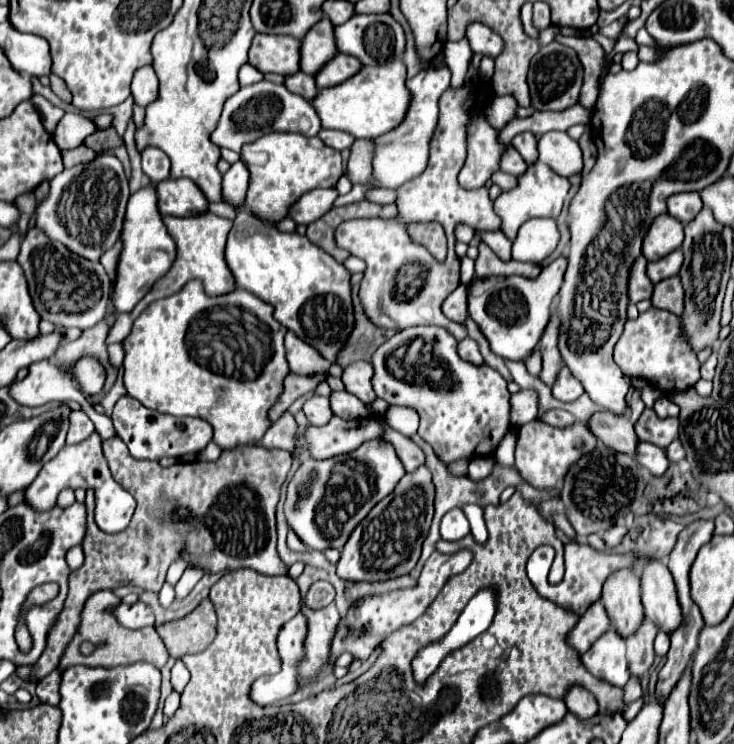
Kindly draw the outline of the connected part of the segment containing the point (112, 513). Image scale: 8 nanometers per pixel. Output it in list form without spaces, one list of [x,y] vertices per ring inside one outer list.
[[[93,432],[89,438],[85,438],[79,444],[73,446],[65,446],[61,450],[61,454],[57,454],[57,458],[53,458],[53,462],[47,462],[39,476],[33,480],[33,484],[27,488],[25,494],[25,502],[29,502],[33,508],[37,510],[49,510],[51,506],[55,506],[57,502],[57,494],[63,488],[93,488],[99,494],[99,506],[95,508],[95,522],[103,532],[107,534],[115,534],[121,532],[129,526],[129,520],[135,512],[135,500],[133,496],[123,490],[111,476],[103,450],[101,450],[101,438],[97,432]]]

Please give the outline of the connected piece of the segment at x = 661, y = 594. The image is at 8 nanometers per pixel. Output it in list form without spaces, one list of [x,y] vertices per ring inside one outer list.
[[[649,560],[641,574],[641,598],[645,616],[659,628],[659,632],[673,634],[681,622],[681,606],[677,600],[675,582],[667,566],[657,560]]]

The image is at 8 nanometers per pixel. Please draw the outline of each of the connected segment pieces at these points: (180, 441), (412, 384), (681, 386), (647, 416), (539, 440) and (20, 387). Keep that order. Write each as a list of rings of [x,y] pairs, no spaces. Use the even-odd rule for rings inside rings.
[[[123,396],[117,400],[111,418],[117,436],[127,444],[133,458],[145,458],[145,460],[161,460],[163,456],[179,458],[181,454],[201,452],[213,438],[213,428],[209,422],[201,418],[191,418],[191,416],[177,418],[171,414],[149,410],[131,396]]]
[[[417,326],[397,332],[393,338],[385,340],[371,356],[373,364],[373,390],[377,398],[383,398],[387,404],[413,406],[421,416],[419,436],[431,444],[433,452],[443,464],[451,464],[459,458],[491,456],[511,426],[509,420],[509,390],[503,376],[491,366],[475,366],[459,358],[457,340],[449,330],[441,326]]]
[[[651,306],[647,312],[641,312],[637,320],[629,320],[625,324],[621,338],[615,344],[613,360],[625,376],[645,378],[667,394],[687,390],[699,380],[699,362],[693,350],[689,350],[685,336],[681,334],[679,316],[655,306]]]
[[[645,408],[639,420],[635,422],[635,432],[639,440],[647,440],[659,448],[665,448],[679,434],[679,420],[677,418],[659,418],[653,408]]]
[[[533,420],[517,428],[517,448],[515,448],[515,466],[521,470],[523,478],[535,488],[557,488],[563,482],[569,466],[577,462],[583,454],[591,452],[597,446],[591,430],[579,424],[567,428],[553,428],[541,420]]]
[[[41,360],[29,366],[29,374],[21,382],[11,384],[11,396],[23,406],[41,406],[45,402],[87,402],[85,396],[75,388],[71,376],[53,364]]]

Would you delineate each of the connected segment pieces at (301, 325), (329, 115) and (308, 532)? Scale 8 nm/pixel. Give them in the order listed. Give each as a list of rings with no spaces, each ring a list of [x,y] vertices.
[[[241,208],[233,220],[225,246],[225,262],[237,288],[271,304],[275,320],[335,362],[337,352],[353,330],[351,284],[343,264],[333,262],[329,254],[321,254],[317,246],[309,246],[305,236],[279,232],[275,226],[255,218],[247,208]]]
[[[391,60],[377,66],[363,66],[345,82],[321,88],[311,100],[311,106],[317,110],[323,128],[343,130],[355,138],[375,138],[393,130],[393,126],[399,126],[401,118],[405,118],[405,110],[409,108],[405,76],[407,70],[401,60]]]
[[[367,440],[357,450],[327,460],[305,458],[287,486],[287,522],[307,548],[341,550],[353,528],[379,500],[393,492],[403,474],[405,468],[393,444],[385,440]]]

